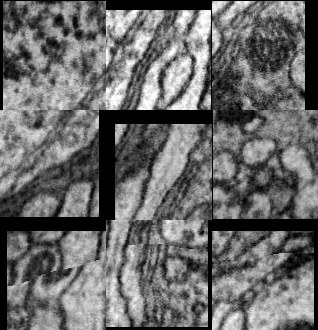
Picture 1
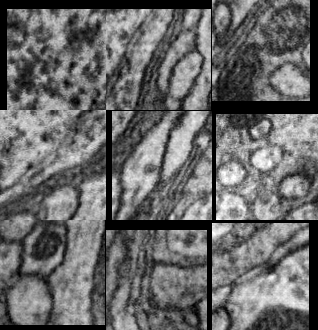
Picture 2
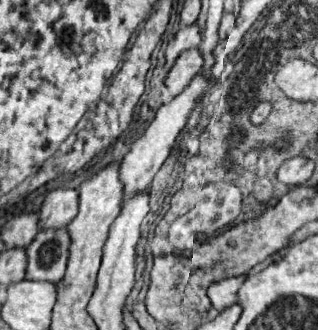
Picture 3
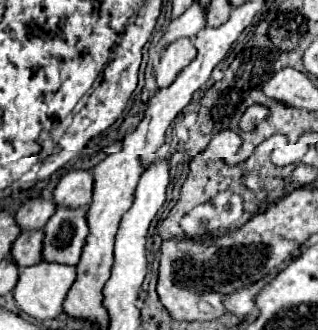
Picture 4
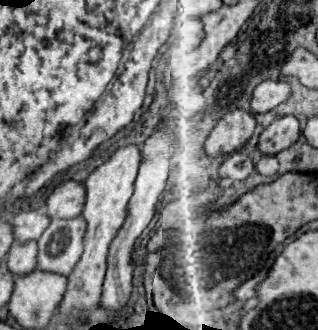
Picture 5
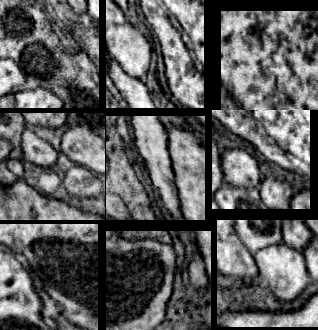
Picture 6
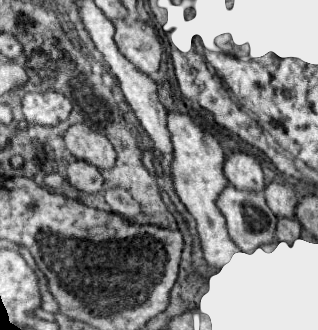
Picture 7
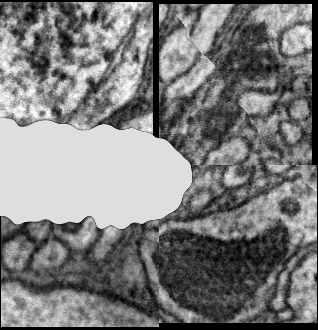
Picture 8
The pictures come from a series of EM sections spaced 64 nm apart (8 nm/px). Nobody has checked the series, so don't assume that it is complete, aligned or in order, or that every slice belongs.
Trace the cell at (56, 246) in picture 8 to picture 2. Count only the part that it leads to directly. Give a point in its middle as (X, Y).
(29, 301)

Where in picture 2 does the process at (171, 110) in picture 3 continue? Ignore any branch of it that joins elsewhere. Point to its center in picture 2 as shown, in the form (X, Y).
(141, 173)

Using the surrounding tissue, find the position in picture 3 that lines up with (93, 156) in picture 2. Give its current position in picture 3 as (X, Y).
(92, 165)

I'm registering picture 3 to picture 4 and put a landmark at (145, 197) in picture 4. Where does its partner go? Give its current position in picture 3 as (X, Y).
(133, 208)

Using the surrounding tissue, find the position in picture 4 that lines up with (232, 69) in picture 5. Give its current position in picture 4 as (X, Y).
(222, 85)

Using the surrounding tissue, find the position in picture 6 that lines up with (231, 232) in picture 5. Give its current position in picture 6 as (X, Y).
(78, 249)

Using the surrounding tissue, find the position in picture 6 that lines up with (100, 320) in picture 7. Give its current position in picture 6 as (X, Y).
(92, 323)

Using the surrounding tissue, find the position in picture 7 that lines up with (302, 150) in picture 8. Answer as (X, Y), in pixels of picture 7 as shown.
(3, 153)

